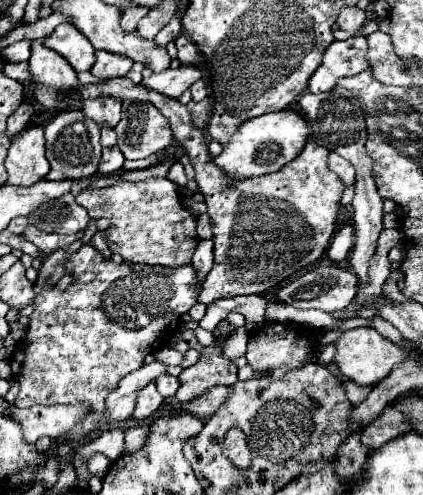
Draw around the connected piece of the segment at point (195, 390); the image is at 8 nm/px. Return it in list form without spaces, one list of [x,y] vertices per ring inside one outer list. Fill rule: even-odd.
[[[220,321],[218,331],[220,331],[222,337],[220,337],[220,341],[216,341],[216,343],[210,345],[210,347],[202,347],[202,345],[194,339],[194,335],[192,335],[192,339],[188,339],[188,343],[194,345],[194,347],[202,353],[202,357],[200,357],[200,361],[198,361],[196,365],[184,369],[184,371],[180,373],[180,377],[178,377],[178,379],[180,379],[180,389],[178,389],[178,393],[176,393],[174,397],[166,399],[166,401],[160,405],[160,409],[158,409],[160,415],[166,415],[166,417],[178,415],[178,413],[180,413],[180,407],[182,407],[184,403],[190,403],[192,399],[198,399],[202,393],[208,393],[210,387],[216,387],[216,385],[228,385],[228,387],[230,387],[230,385],[234,385],[234,383],[238,381],[238,375],[236,375],[238,369],[236,369],[228,359],[220,357],[220,345],[222,345],[224,337],[228,337],[228,335],[234,331],[234,327],[232,327],[228,321]]]

